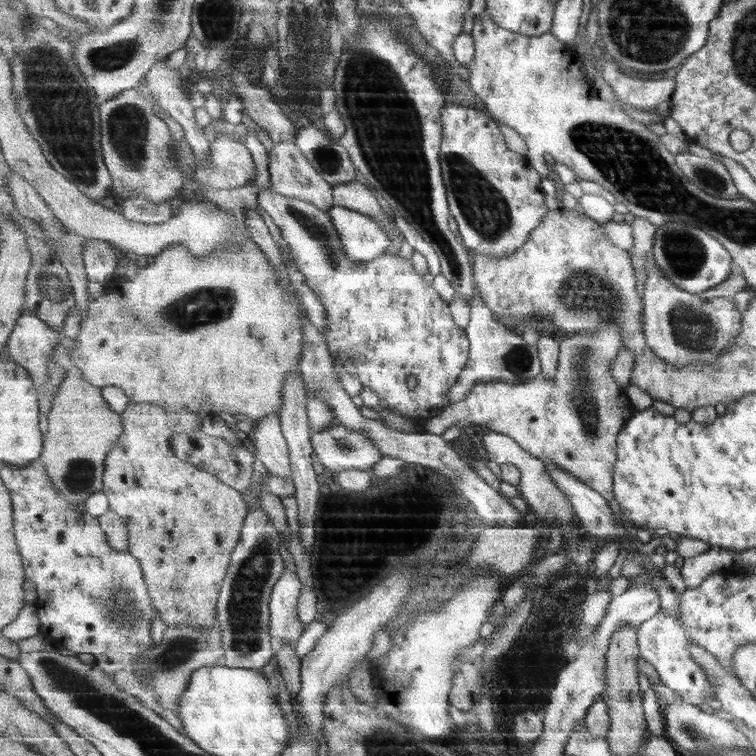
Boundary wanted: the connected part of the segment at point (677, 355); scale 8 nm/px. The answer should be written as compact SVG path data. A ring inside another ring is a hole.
M652 252L648 254L646 271L648 281L644 292L644 335L652 352L677 369L687 367L693 361L713 363L733 344L740 332L741 312L730 299L701 299L682 289L664 275Z

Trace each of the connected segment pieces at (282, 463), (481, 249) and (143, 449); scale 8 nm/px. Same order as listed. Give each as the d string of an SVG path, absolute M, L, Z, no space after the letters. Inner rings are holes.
M272 412L256 421L253 429L255 456L270 474L294 481L288 442L283 435L280 415Z
M447 104L441 113L444 139L441 145L441 167L448 188L450 212L456 219L464 246L471 254L507 258L528 242L532 232L544 222L548 209L539 172L521 156L507 148L507 142L495 120L485 109Z
M133 403L125 409L121 414L121 422L124 425L124 432L117 439L115 446L111 449L106 460L106 471L104 474L104 494L107 496L110 504L110 510L115 511L129 527L130 534L130 550L133 556L140 560L140 566L144 569L145 580L148 581L148 591L152 596L152 605L158 610L161 618L171 626L175 624L196 624L196 626L213 626L215 619L218 616L218 600L222 591L222 586L225 577L228 575L228 568L232 563L232 556L237 543L240 542L241 531L244 527L247 515L248 506L245 504L243 493L238 492L236 488L225 484L220 477L213 473L200 469L194 464L182 461L173 450L173 436L177 433L191 433L193 431L202 430L203 415L193 412L188 408L183 410L172 410L161 407L161 404L156 403Z

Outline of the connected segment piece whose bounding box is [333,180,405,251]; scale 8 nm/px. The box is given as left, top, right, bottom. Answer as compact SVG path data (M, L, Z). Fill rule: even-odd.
M354 180L350 183L335 185L333 194L337 205L365 213L383 225L392 242L391 251L397 250L405 242L401 232L395 226L395 221L387 218L381 204L377 203L377 198L373 195L373 189L365 181Z

